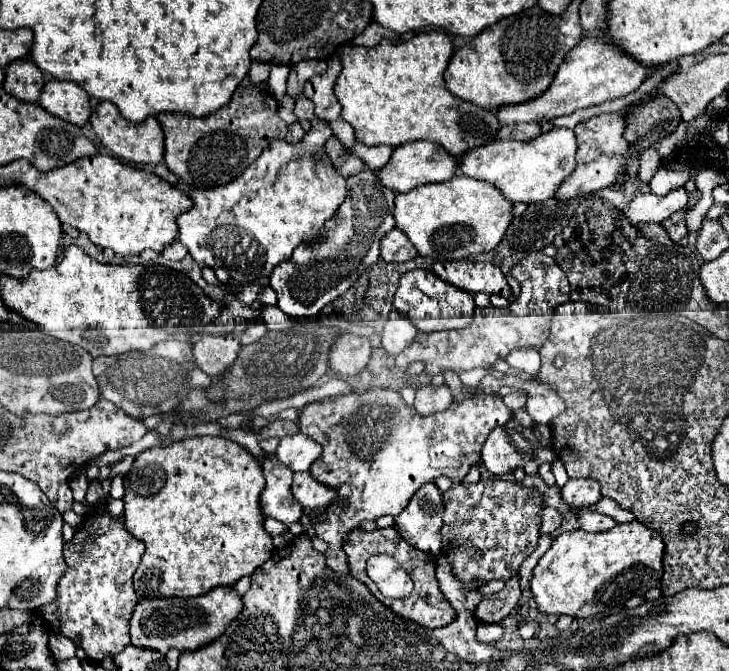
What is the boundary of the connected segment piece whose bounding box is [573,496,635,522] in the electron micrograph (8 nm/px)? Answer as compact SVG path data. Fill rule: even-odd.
M601 498L599 502L595 502L595 504L591 504L591 506L585 506L573 511L575 515L578 515L583 512L599 512L599 514L607 514L607 516L611 516L611 518L615 518L617 522L633 522L635 520L635 516L629 512L629 510L623 510L615 500L611 500L611 498Z

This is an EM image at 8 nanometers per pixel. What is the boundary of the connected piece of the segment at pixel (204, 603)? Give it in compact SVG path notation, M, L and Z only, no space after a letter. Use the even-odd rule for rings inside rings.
M217 586L197 598L155 598L139 602L131 618L131 644L165 654L169 648L195 650L215 638L241 614L243 598L233 586Z

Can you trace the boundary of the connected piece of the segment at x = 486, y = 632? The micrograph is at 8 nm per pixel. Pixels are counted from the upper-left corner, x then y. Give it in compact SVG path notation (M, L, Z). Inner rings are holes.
M480 623L476 630L476 639L482 643L494 643L501 639L503 630L498 624Z

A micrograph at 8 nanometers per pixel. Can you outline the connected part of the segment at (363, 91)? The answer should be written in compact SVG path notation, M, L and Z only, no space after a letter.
M443 30L417 32L411 40L401 40L395 44L383 40L375 48L343 46L339 50L341 72L335 82L335 96L341 104L341 118L353 126L355 138L365 146L377 144L401 146L413 140L431 140L441 144L453 156L461 156L471 148L495 140L495 130L499 130L499 124L493 110L485 110L477 104L465 102L447 92L443 82L443 70L447 68L451 54L453 46Z

